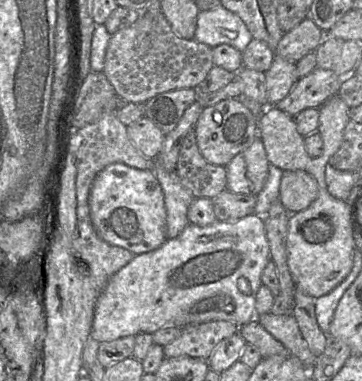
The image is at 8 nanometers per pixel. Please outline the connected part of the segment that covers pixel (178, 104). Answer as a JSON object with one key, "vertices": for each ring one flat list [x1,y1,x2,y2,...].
{"vertices":[[194,88,161,93,145,102,144,116,166,135,176,127,185,110,197,98,198,93]]}

